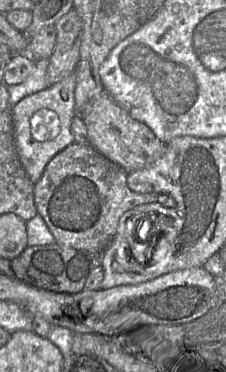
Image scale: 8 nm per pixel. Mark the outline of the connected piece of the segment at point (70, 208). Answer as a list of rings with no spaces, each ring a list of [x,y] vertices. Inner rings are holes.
[[[74,142],[71,145],[67,146],[62,151],[60,151],[58,154],[56,154],[47,164],[42,177],[34,185],[34,200],[35,200],[37,213],[42,215],[42,217],[44,218],[44,221],[46,222],[49,230],[51,231],[51,233],[55,238],[55,242],[65,247],[71,247],[78,250],[105,251],[105,249],[109,246],[109,244],[113,240],[117,232],[119,220],[124,215],[124,213],[133,208],[140,208],[143,206],[150,206],[150,205],[158,205],[164,209],[169,209],[170,211],[173,211],[175,213],[175,217],[169,214],[165,214],[165,216],[173,219],[173,226],[174,226],[175,219],[177,219],[178,217],[174,207],[166,207],[160,204],[159,202],[157,202],[157,197],[160,195],[140,194],[132,191],[127,184],[127,175],[128,174],[125,172],[125,170],[122,167],[107,159],[104,155],[102,155],[99,151],[97,151],[91,144],[83,145]]]

